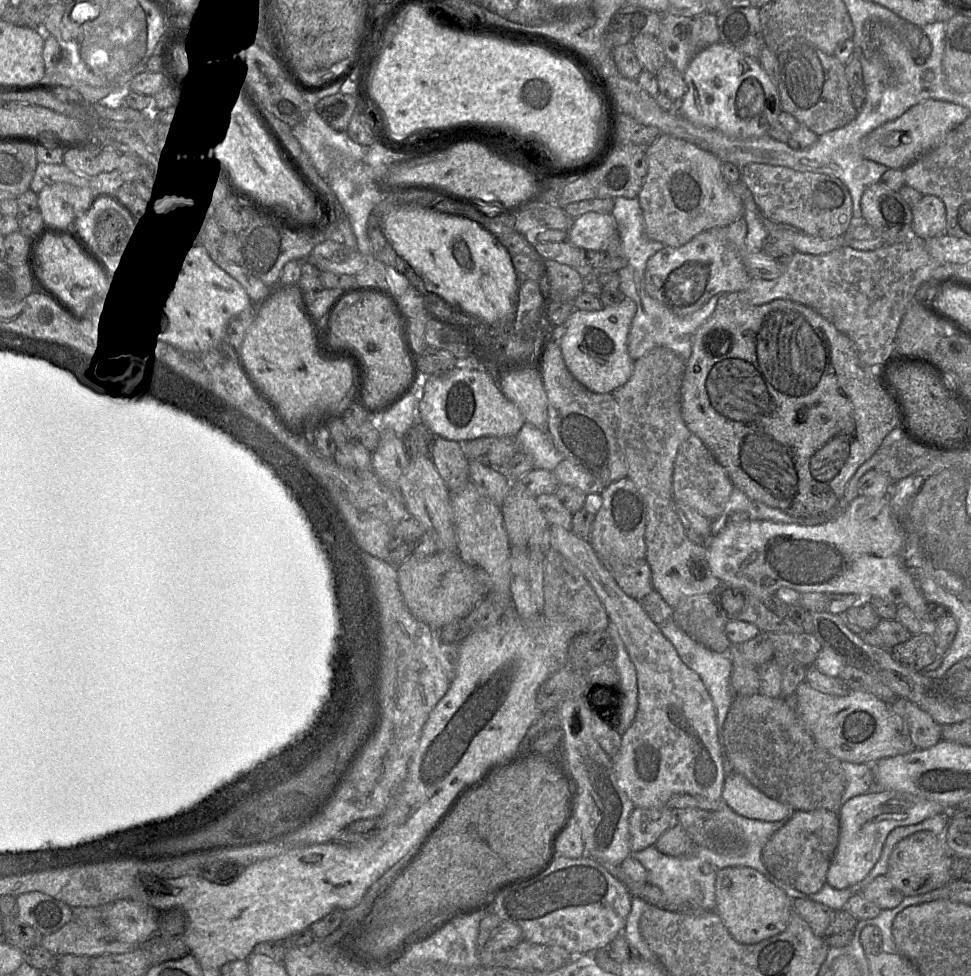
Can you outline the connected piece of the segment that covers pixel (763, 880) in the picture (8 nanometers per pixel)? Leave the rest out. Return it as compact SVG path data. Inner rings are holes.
M730 867L716 876L715 911L730 935L740 944L752 945L768 940L788 926L792 900L764 875L749 867Z

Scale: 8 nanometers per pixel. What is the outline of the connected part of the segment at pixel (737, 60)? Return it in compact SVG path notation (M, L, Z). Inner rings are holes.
M717 42L699 52L683 73L687 92L683 97L683 116L690 122L736 138L768 135L780 114L778 89L758 59Z

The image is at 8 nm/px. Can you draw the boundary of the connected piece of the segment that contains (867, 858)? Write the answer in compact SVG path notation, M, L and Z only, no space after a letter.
M869 791L851 798L838 811L840 836L826 883L835 889L847 889L860 882L877 863L886 838L893 829L918 824L946 811L939 803L898 791Z

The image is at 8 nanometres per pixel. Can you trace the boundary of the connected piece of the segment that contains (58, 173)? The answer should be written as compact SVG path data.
M38 163L30 189L38 194L44 187L54 183L67 183L76 187L90 187L90 177L71 171L63 163Z

